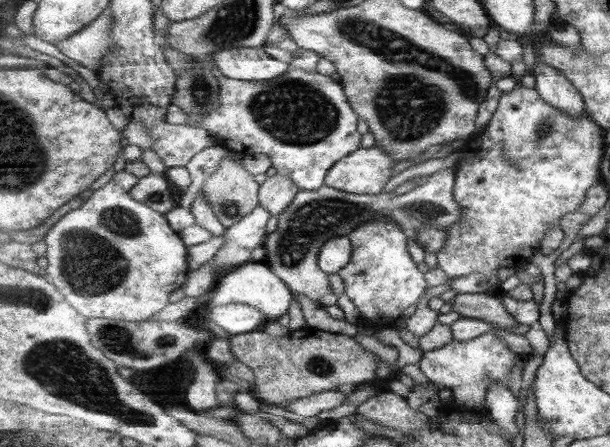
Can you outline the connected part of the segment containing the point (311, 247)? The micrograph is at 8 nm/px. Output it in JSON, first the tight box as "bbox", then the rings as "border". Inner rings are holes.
{"bbox":[264,167,461,303],"border":[[[449,167],[429,175],[426,183],[400,195],[393,192],[355,194],[326,184],[312,191],[300,189],[294,202],[278,216],[277,232],[268,233],[264,248],[269,256],[265,256],[264,261],[294,294],[302,294],[317,303],[321,296],[332,293],[327,273],[319,264],[321,251],[330,240],[338,236],[348,237],[354,230],[384,216],[395,220],[409,237],[428,226],[450,227],[461,218],[454,197],[455,183],[456,171]]]}

